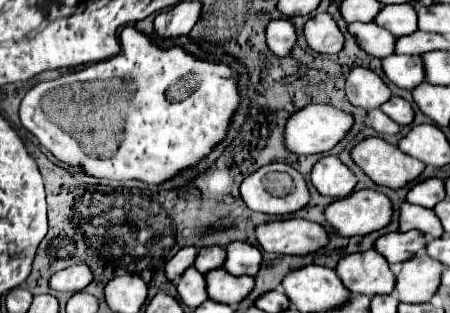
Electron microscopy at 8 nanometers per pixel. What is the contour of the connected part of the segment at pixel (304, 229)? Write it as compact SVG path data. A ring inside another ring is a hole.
M305 219L273 221L257 227L257 241L261 249L279 255L309 255L325 249L329 235L323 225Z

